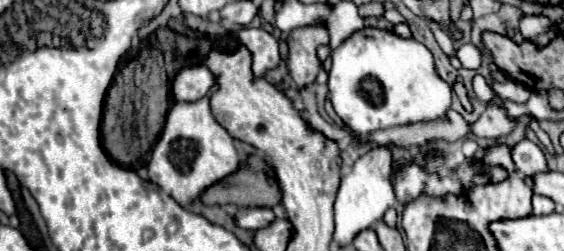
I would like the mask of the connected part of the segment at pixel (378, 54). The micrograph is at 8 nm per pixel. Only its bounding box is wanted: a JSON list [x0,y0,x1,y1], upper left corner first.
[328,27,452,133]

